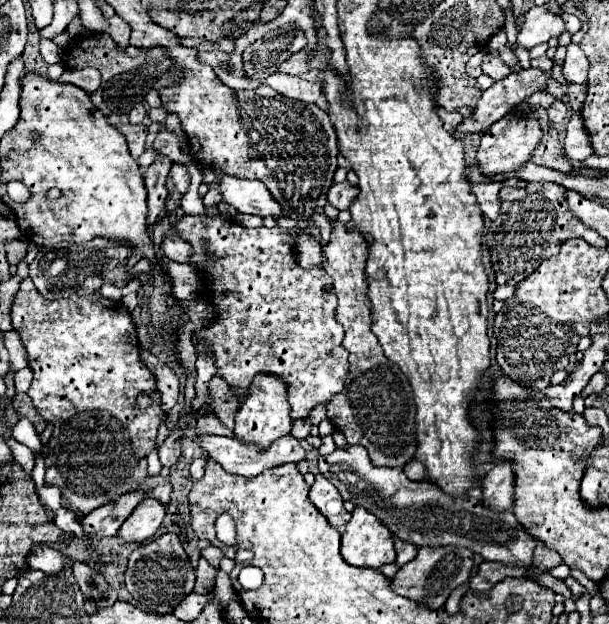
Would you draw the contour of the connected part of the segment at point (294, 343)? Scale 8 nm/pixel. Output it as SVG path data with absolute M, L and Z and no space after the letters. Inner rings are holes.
M182 215L176 223L176 231L184 241L192 245L190 265L204 273L202 297L214 305L218 315L208 327L192 333L192 337L208 339L208 351L214 355L216 375L220 375L240 399L248 397L250 385L258 373L278 375L288 385L288 403L292 409L290 417L296 421L306 419L316 405L328 403L344 389L348 357L346 349L342 347L344 329L334 319L338 305L334 285L324 269L304 269L298 265L290 231L280 227L246 229L240 223L220 215ZM206 247L212 253L212 259L206 259Z

